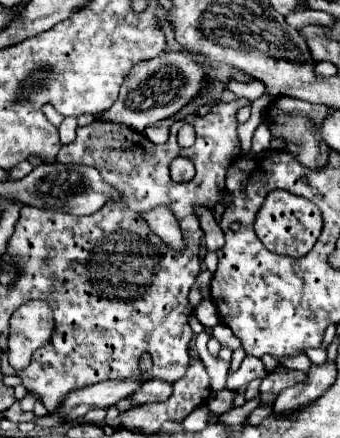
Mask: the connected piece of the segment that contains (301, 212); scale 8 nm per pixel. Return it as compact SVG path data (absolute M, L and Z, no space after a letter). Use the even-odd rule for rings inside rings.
M273 190L265 198L253 227L257 237L265 244L269 252L291 256L291 258L301 258L317 242L321 228L323 228L323 220L321 220L321 210L313 202L305 198L297 198L285 190Z

